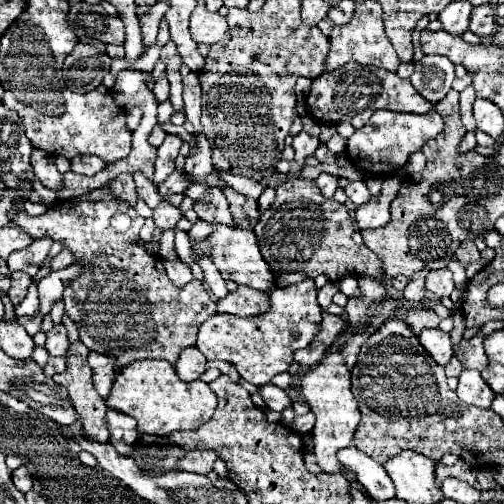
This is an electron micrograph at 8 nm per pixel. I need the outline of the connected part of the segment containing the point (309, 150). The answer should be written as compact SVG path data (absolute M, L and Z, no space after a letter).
M302 131L302 133L298 133L298 135L294 137L292 147L294 147L294 151L296 151L296 161L298 161L300 167L304 167L304 159L306 159L306 157L314 155L314 151L318 149L318 145L320 145L320 141L318 141L318 139L312 139L306 131Z

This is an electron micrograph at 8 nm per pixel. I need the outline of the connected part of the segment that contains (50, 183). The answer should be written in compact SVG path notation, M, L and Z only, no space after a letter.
M34 149L32 151L32 167L34 167L38 181L44 187L48 187L56 193L62 189L62 173L56 169L50 153L42 153L42 149Z

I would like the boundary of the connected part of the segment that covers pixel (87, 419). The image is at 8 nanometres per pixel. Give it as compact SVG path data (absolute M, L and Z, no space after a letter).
M72 343L66 355L66 371L60 375L54 375L54 383L68 389L68 395L78 409L82 417L82 435L99 443L109 440L109 431L106 427L106 419L102 413L106 413L106 403L102 397L98 397L94 385L92 385L92 369L86 363L90 349L86 345Z

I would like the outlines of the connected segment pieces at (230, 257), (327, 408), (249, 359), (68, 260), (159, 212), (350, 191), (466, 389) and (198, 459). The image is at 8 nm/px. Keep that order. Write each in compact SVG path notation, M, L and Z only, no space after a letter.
M216 223L214 231L208 235L208 241L212 245L212 251L210 251L208 257L212 259L212 263L216 265L216 269L222 273L222 277L226 281L232 279L240 285L260 289L260 291L266 291L266 293L270 293L274 289L274 275L270 273L266 261L262 259L262 253L258 249L258 241L256 241L254 233Z
M328 353L318 365L310 367L302 375L300 387L312 413L316 415L316 425L312 429L314 455L326 473L342 473L342 465L336 461L336 451L352 445L354 431L360 423L360 411L350 391L350 369L346 367L346 359L342 357L342 353Z
M304 279L296 285L274 289L270 293L270 311L258 317L234 317L234 315L212 315L204 321L198 331L198 349L206 359L228 361L236 367L238 375L254 385L268 383L274 375L288 371L294 351L304 349L318 333L322 321L322 309L316 301L314 279Z
M64 249L50 261L50 269L52 271L58 271L58 269L66 269L66 267L70 267L72 265L72 261L74 261L74 257L70 257L70 253L66 253Z
M160 201L160 205L154 209L154 215L152 215L152 219L160 231L174 229L176 223L180 221L180 217L182 217L182 211L178 207L170 205L168 201Z
M352 181L344 187L344 193L348 195L348 199L354 203L354 205L364 205L366 201L370 201L370 191L366 187L364 181Z
M464 369L462 375L458 377L456 395L464 403L480 407L480 409L488 409L492 405L492 399L494 399L494 391L482 381L480 373L478 371L470 371L470 369Z
M208 449L206 451L188 451L178 461L178 469L188 471L188 473L198 473L198 475L208 475L212 471L212 465L216 459L218 459L218 455Z

